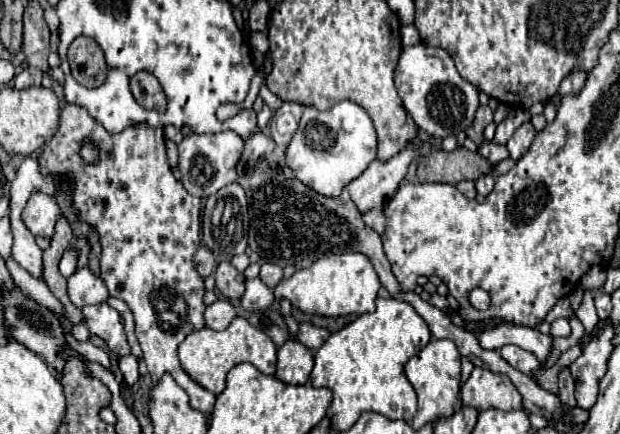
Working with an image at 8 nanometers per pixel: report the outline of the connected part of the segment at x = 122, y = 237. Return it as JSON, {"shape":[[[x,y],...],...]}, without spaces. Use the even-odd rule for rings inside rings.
{"shape":[[[66,104],[60,114],[60,128],[50,144],[40,154],[42,172],[54,172],[56,176],[70,176],[74,182],[74,206],[82,220],[90,222],[100,232],[100,278],[108,286],[110,296],[120,298],[128,304],[136,322],[136,336],[142,346],[144,362],[148,366],[152,384],[156,386],[164,374],[170,374],[190,396],[190,406],[208,418],[212,418],[216,396],[192,380],[180,366],[178,346],[188,334],[204,328],[204,280],[196,272],[192,256],[200,244],[200,208],[202,200],[186,192],[180,180],[174,178],[164,148],[162,128],[150,128],[148,124],[132,124],[120,134],[110,134],[98,124],[86,108]],[[92,138],[100,148],[98,164],[84,164],[78,156],[80,140]]]}

